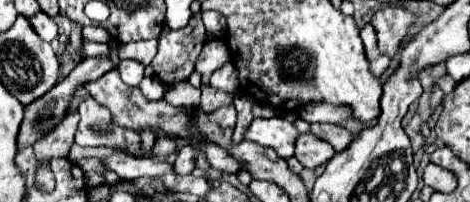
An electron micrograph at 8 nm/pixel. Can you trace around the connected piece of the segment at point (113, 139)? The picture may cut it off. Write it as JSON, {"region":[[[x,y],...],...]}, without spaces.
{"region":[[[86,97],[78,105],[78,113],[80,123],[76,129],[76,143],[80,147],[112,147],[142,157],[142,139],[138,131],[116,125],[112,121],[112,113],[92,97]]]}

